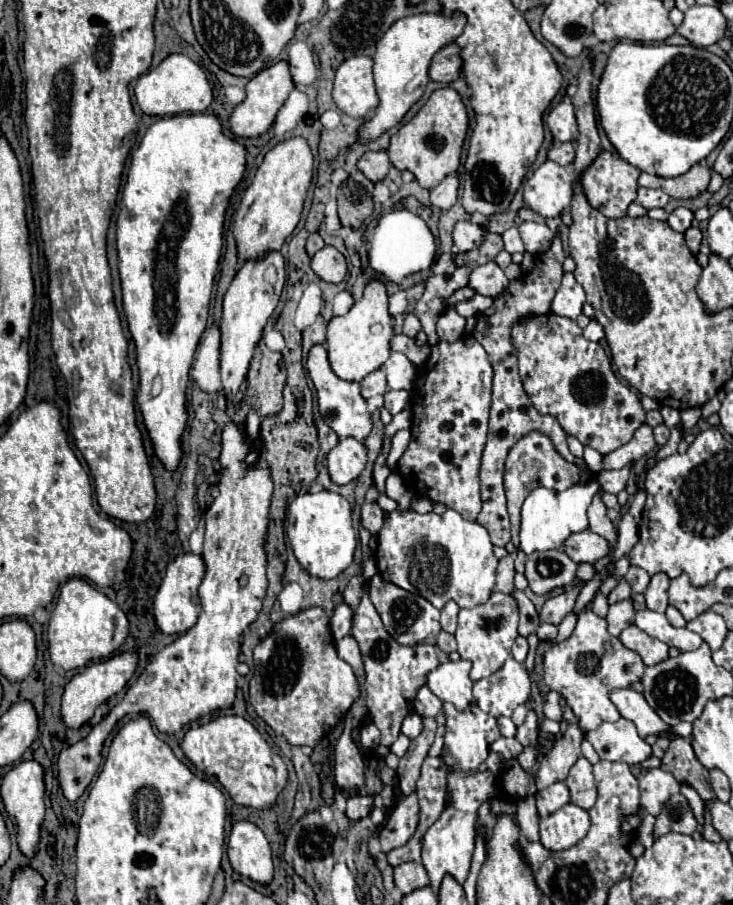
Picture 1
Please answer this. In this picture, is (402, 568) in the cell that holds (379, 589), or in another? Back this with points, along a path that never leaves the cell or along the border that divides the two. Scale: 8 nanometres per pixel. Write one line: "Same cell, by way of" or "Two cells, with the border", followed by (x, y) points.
Two cells, with the border (378, 573), (383, 580), (391, 582), (391, 584), (411, 592), (411, 594), (420, 594), (423, 598), (429, 600), (435, 608), (440, 609)

